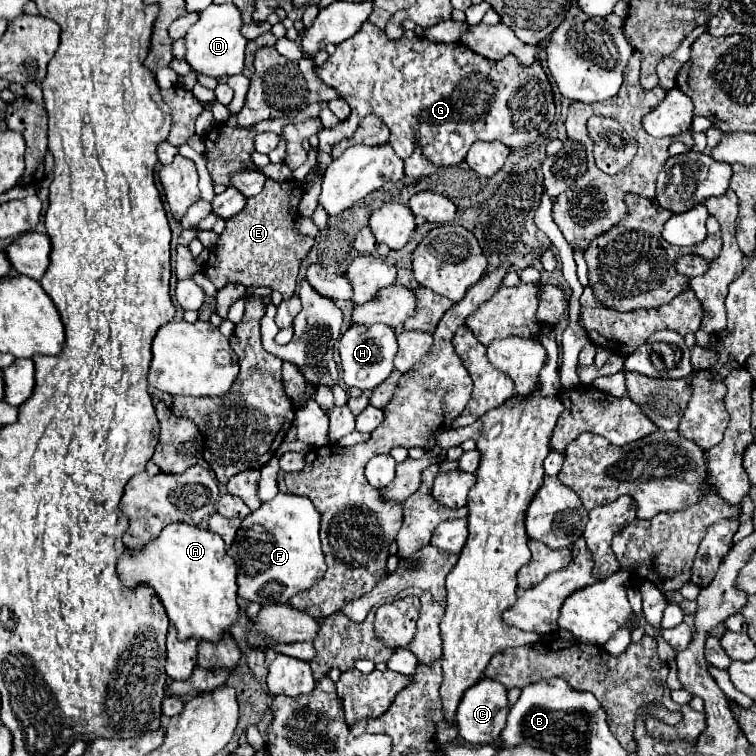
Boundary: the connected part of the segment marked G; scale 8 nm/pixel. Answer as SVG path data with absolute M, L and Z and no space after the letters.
M365 21L363 27L351 39L337 45L335 53L327 59L327 63L323 67L317 67L317 75L327 85L339 91L339 97L349 103L351 115L337 127L319 131L317 165L307 175L305 189L311 189L333 161L333 145L343 139L349 139L357 131L361 119L369 113L381 117L383 123L391 129L389 145L401 159L407 159L419 145L425 159L429 159L437 167L451 167L463 163L469 147L475 141L501 141L511 149L529 147L537 139L537 135L545 133L555 121L553 87L541 65L541 59L535 59L529 67L521 67L521 63L517 63L513 55L493 61L485 59L483 55L477 55L475 51L469 51L469 47L461 43L433 43L425 37L401 37L393 41L385 35L383 29L371 25L369 21Z

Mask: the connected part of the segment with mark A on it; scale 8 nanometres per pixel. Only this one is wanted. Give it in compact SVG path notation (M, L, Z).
M171 523L145 549L127 549L117 563L117 571L125 585L133 587L137 583L149 583L157 591L171 625L177 627L179 639L203 639L209 643L217 643L239 619L241 609L237 605L237 567L233 559L229 559L223 539L205 527Z

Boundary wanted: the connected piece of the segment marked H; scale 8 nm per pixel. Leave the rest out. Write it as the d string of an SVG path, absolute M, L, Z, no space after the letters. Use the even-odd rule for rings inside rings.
M351 325L341 341L339 341L339 355L341 355L341 379L349 387L359 389L375 389L381 385L393 371L393 357L397 355L397 337L391 327L385 325Z

